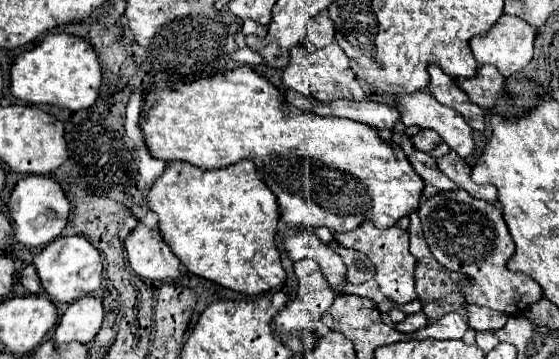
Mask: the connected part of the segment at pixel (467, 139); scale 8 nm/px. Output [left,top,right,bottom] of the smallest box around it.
[395,93,475,159]

